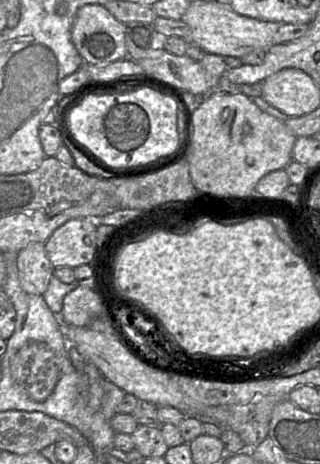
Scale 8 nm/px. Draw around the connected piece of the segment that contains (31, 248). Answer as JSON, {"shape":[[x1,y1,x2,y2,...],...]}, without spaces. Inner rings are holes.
{"shape":[[42,242,28,245,17,254,17,268,22,289,29,294,43,295,54,274]]}

